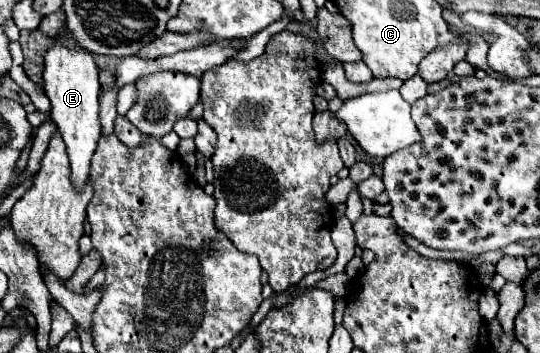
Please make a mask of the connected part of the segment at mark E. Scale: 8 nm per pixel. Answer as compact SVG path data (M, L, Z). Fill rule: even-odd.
M57 41L45 55L45 95L51 101L51 121L61 131L61 139L67 147L69 163L71 163L71 183L79 191L89 177L89 163L95 153L97 141L101 137L99 125L99 73L93 59L93 53L75 45L75 49L67 49L61 41Z

